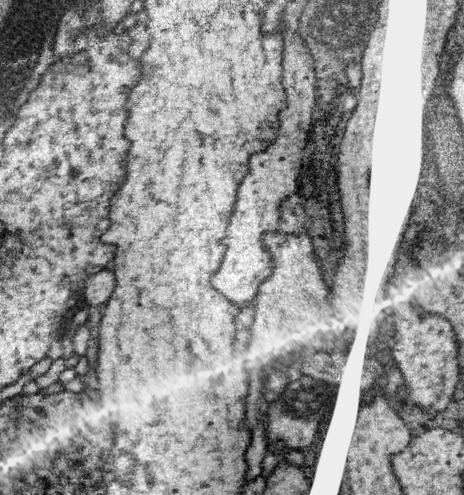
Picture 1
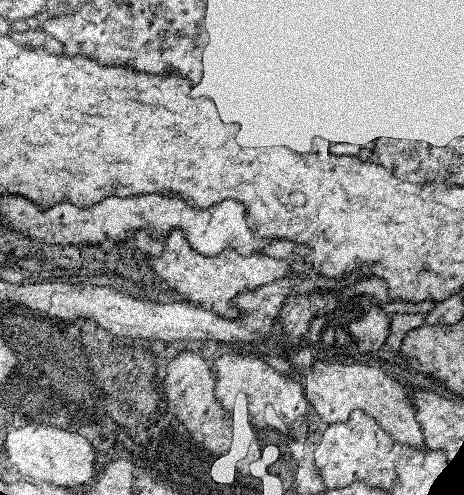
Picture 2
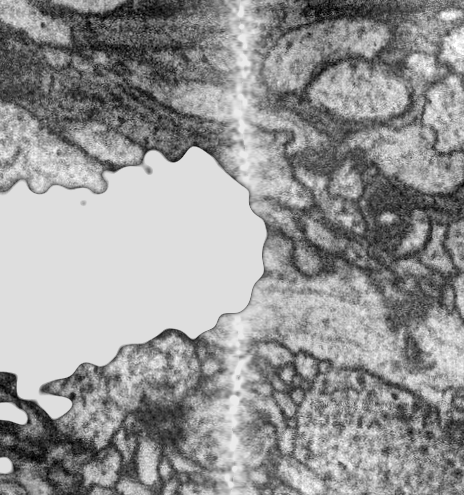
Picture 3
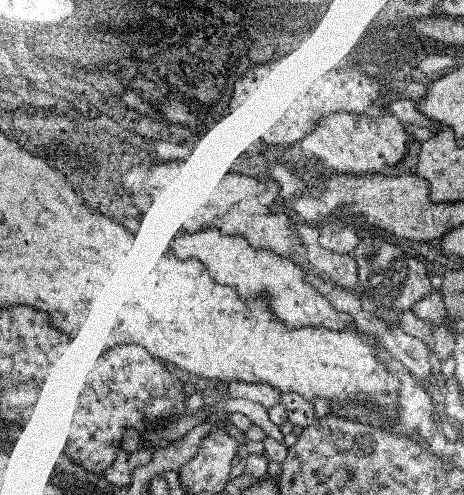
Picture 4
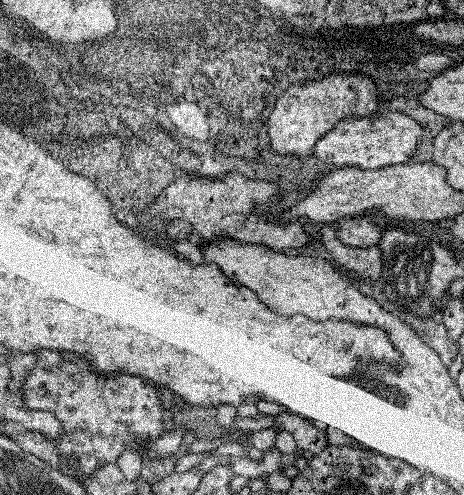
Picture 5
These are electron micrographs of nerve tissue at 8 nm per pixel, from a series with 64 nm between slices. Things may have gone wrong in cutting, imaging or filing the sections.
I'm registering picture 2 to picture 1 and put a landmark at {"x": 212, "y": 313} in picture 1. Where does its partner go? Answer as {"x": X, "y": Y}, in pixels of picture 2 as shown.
{"x": 264, "y": 216}

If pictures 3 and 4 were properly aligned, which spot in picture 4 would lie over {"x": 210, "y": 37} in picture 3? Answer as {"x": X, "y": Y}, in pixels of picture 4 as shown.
{"x": 171, "y": 50}

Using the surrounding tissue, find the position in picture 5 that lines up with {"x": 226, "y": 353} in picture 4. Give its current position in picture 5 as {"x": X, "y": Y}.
{"x": 233, "y": 383}

